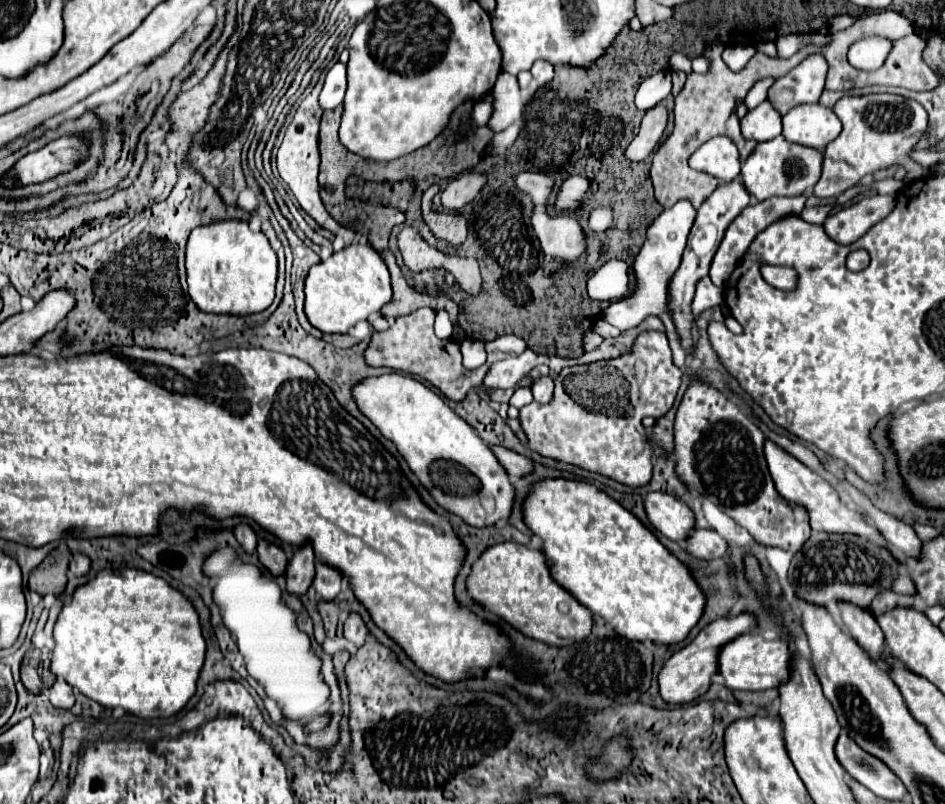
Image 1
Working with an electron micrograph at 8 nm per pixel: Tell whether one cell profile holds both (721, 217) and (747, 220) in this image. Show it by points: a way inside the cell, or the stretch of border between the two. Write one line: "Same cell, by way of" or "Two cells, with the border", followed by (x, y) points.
Two cells, with the border (708, 276), (712, 259), (724, 238), (726, 229), (753, 201)

